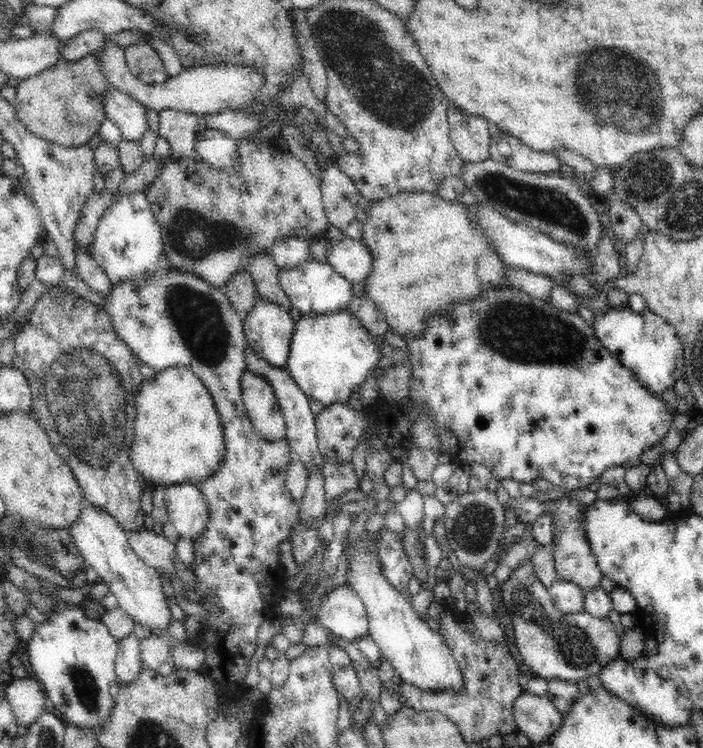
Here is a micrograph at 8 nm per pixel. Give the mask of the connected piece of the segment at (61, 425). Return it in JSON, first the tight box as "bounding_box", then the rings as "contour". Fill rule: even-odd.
{"bounding_box":[12,285,151,532],"contour":[[[58,285],[46,287],[26,317],[27,324],[15,337],[12,368],[21,370],[30,383],[32,408],[29,414],[44,428],[55,451],[72,469],[87,504],[102,507],[126,532],[144,529],[141,498],[151,483],[146,482],[131,461],[134,396],[144,381],[140,374],[141,360],[116,335],[116,328],[104,310],[72,292],[65,292]]]}

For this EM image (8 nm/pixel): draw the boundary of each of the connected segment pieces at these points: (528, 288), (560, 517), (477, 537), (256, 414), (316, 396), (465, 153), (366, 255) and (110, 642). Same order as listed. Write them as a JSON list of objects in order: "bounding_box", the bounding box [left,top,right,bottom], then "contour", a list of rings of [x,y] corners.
[{"bounding_box":[506,265,557,304],"contour":[[[506,265],[506,281],[510,287],[522,290],[530,296],[546,300],[552,304],[550,290],[557,285],[549,277]]]},{"bounding_box":[548,498,603,591],"contour":[[[560,498],[556,502],[550,502],[548,512],[556,514],[554,516],[554,526],[558,528],[556,530],[556,534],[558,534],[556,540],[558,542],[556,542],[553,549],[557,578],[576,584],[584,591],[596,588],[596,586],[599,586],[603,573],[600,572],[599,565],[596,564],[595,556],[592,554],[592,545],[588,544],[586,528],[583,527],[586,523],[586,510],[574,500]]]},{"bounding_box":[444,489,505,570],"contour":[[[489,489],[465,492],[445,508],[444,526],[450,547],[465,567],[482,570],[492,560],[499,548],[500,539],[505,532],[505,507],[498,501],[496,493]]]},{"bounding_box":[240,370,286,441],"contour":[[[245,370],[240,386],[248,419],[256,430],[269,441],[286,439],[286,423],[272,385]]]},{"bounding_box":[285,311,381,406],"contour":[[[345,311],[302,315],[295,324],[285,370],[290,373],[308,399],[317,401],[321,406],[348,404],[352,390],[358,390],[364,378],[370,374],[370,370],[381,361],[380,350],[368,334],[370,331],[364,330],[360,320]]]},{"bounding_box":[448,103,492,162],"contour":[[[450,103],[448,106],[449,137],[452,146],[465,162],[480,162],[489,158],[489,146],[492,135],[488,131],[488,121],[481,116],[470,116],[462,112],[457,106]]]},{"bounding_box":[325,236,372,285],"contour":[[[344,236],[341,240],[329,241],[325,261],[344,279],[356,285],[372,272],[372,255],[363,240]]]},{"bounding_box":[27,602,118,731],"contour":[[[64,602],[60,604],[62,608],[58,612],[52,614],[50,611],[50,622],[34,626],[32,636],[27,640],[29,661],[36,674],[35,679],[46,693],[50,709],[61,716],[66,723],[94,731],[112,712],[114,699],[109,692],[112,682],[117,681],[115,660],[118,641],[102,621],[96,622],[86,618],[80,606],[68,606]]]}]

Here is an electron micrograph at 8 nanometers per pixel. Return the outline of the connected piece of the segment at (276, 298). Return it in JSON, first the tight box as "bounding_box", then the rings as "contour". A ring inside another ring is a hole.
{"bounding_box":[246,253,292,312],"contour":[[[269,253],[256,254],[250,258],[246,272],[256,282],[256,295],[259,299],[278,304],[290,312],[292,303],[283,288],[280,288],[281,269],[278,269]]]}

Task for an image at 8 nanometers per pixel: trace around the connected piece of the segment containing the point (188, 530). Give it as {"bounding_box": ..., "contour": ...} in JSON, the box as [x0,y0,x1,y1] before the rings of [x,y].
{"bounding_box":[164,483,210,542],"contour":[[[190,483],[167,485],[164,500],[174,532],[196,542],[210,520],[210,508],[199,487]]]}

